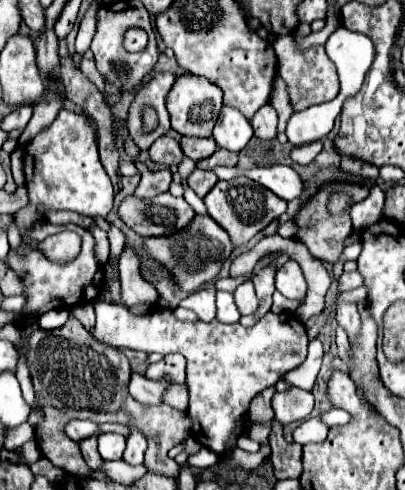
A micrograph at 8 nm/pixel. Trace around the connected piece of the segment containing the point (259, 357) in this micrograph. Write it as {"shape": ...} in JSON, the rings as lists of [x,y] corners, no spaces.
{"shape":[[[99,302],[97,304],[97,328],[93,336],[105,344],[117,348],[131,348],[131,350],[145,350],[145,352],[161,352],[173,354],[179,352],[187,360],[187,390],[189,390],[189,408],[187,414],[191,418],[191,436],[205,448],[221,454],[227,444],[231,442],[235,424],[243,418],[249,410],[249,402],[261,390],[273,386],[285,372],[297,368],[307,358],[307,334],[305,326],[297,320],[291,312],[281,314],[265,314],[255,326],[243,328],[237,324],[223,324],[219,320],[213,322],[181,322],[173,316],[171,310],[157,310],[149,316],[133,316],[127,308],[117,304]]]}

